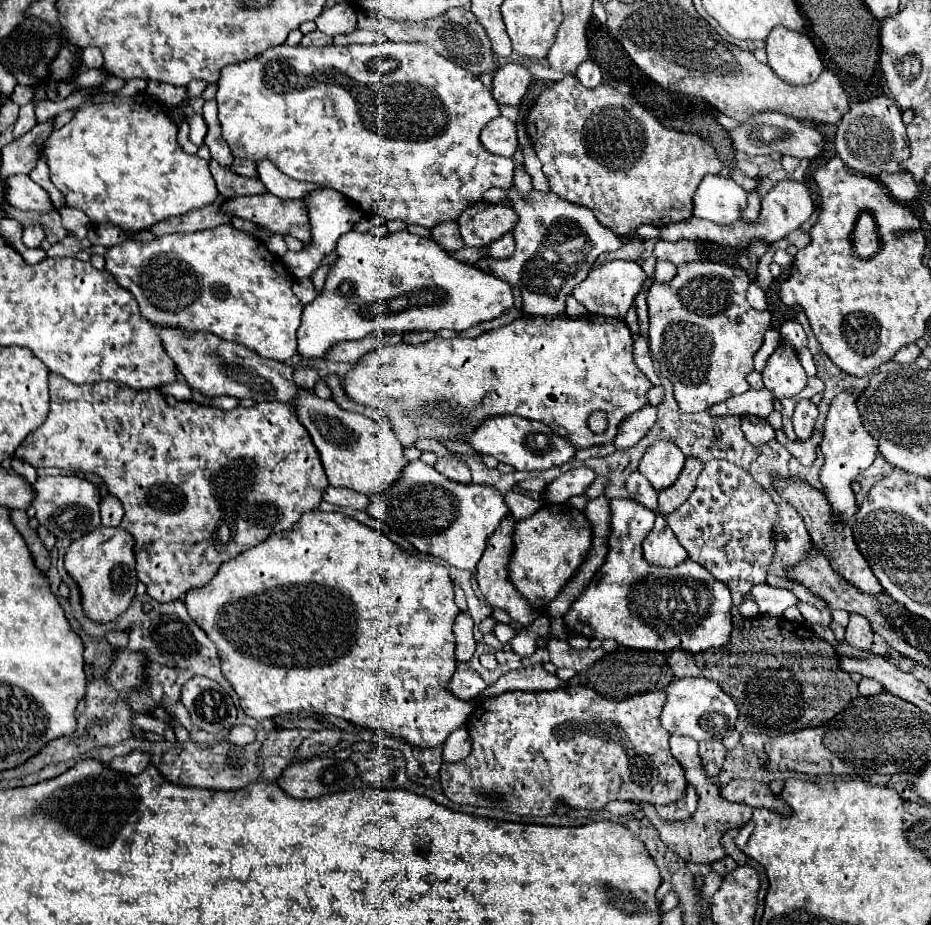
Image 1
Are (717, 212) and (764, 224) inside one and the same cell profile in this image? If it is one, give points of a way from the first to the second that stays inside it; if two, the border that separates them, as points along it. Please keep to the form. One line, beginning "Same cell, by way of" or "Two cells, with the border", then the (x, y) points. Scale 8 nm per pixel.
Two cells, with the border (693, 216), (719, 225), (730, 225), (742, 218)

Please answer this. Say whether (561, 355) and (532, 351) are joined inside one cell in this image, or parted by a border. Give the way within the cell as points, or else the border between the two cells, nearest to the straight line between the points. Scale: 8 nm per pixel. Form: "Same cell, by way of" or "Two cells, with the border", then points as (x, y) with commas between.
Same cell, by way of (542, 339), (531, 350)

